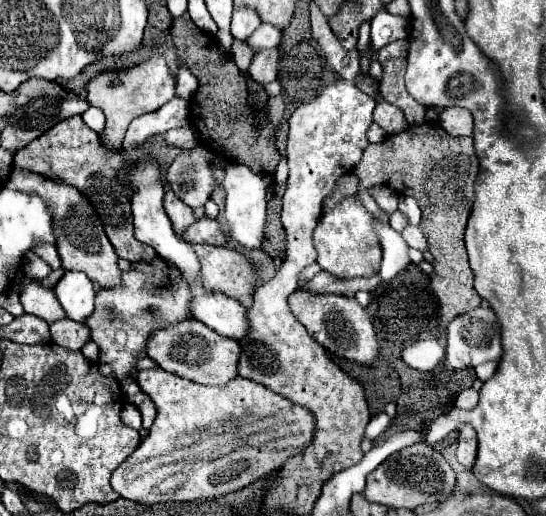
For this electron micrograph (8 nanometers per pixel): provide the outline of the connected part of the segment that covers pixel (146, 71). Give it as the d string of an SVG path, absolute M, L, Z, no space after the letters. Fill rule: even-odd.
M157 53L157 57L151 57L147 61L141 61L133 67L127 69L113 69L113 71L103 71L99 75L95 75L93 79L89 79L87 83L87 101L101 109L107 117L107 125L103 129L101 143L105 143L109 149L117 149L121 151L121 139L123 133L127 129L127 125L145 113L153 113L157 109L161 109L165 103L169 103L173 97L177 97L175 93L175 77L169 71L167 59L163 53Z

